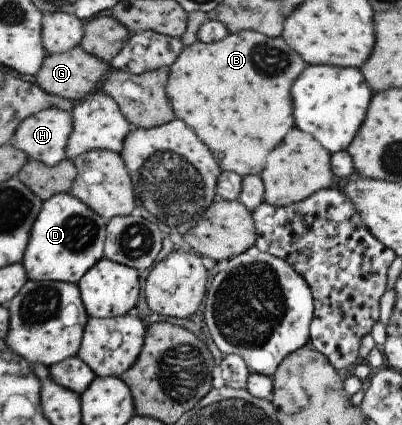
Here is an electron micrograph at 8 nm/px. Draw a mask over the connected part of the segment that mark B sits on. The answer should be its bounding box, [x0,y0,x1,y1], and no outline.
[165,31,306,177]

